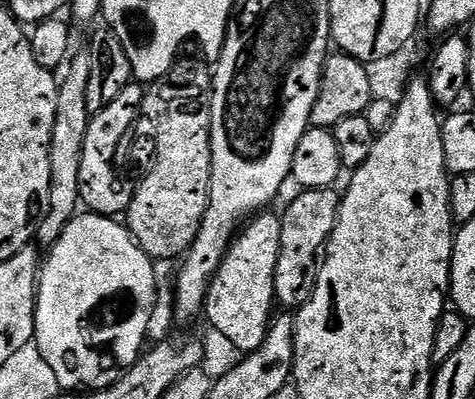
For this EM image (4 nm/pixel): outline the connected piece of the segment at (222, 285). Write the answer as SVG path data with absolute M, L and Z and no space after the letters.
M265 210L252 217L233 237L219 270L209 284L204 319L209 319L210 326L241 354L259 350L259 346L263 346L263 338L267 338L269 333L275 309L273 283L280 241L281 218L276 211Z

